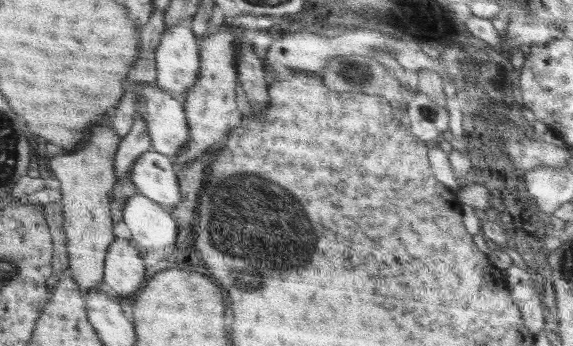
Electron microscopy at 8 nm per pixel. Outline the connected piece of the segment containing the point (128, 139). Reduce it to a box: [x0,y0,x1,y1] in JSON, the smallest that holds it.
[114,113,151,181]

